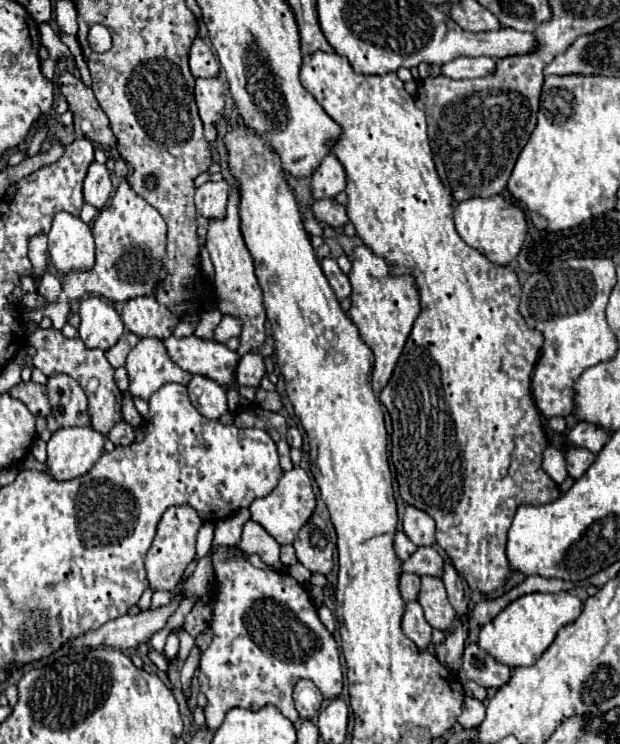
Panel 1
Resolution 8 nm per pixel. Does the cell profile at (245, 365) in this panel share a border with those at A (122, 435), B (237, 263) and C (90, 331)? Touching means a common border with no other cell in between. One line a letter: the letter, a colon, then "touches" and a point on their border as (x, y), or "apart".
A: apart
B: touches (249, 352)
C: apart

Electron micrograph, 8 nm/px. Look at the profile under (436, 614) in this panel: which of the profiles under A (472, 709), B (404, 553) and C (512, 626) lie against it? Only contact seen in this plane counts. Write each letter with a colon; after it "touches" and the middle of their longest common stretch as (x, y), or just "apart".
A: apart
B: apart
C: apart

